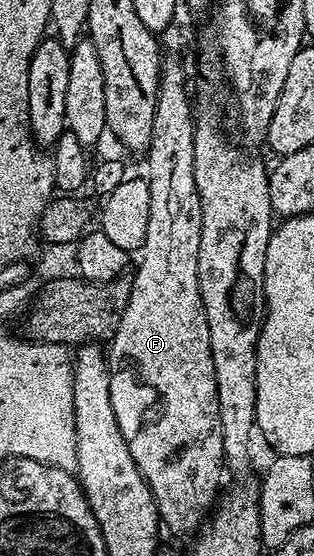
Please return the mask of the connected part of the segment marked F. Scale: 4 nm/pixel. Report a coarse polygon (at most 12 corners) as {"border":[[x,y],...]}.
{"border":[[181,24],[144,171],[142,259],[108,342],[162,406],[129,443],[161,525],[207,521],[224,475],[198,283]]}

